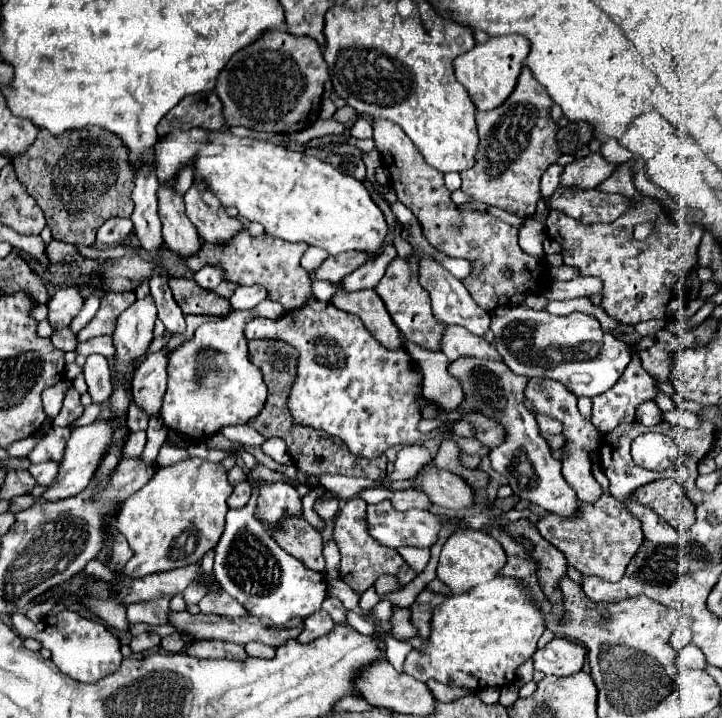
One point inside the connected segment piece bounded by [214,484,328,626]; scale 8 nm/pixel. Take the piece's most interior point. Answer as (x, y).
(266, 580)

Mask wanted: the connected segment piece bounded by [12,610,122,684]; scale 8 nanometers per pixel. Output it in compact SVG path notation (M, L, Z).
M62 610L58 614L44 618L42 626L40 622L30 622L24 614L18 612L12 614L12 626L20 638L34 638L46 650L50 650L50 660L56 664L56 668L76 682L96 684L98 680L114 674L122 662L120 640L104 624L82 618L80 614L70 610Z

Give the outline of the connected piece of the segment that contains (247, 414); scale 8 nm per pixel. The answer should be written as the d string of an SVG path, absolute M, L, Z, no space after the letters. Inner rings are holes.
M266 299L250 310L232 310L226 318L204 322L190 342L184 342L170 354L168 390L160 408L164 424L184 436L200 440L218 434L222 426L246 424L254 418L266 402L266 384L262 380L262 370L248 358L244 324L250 318L277 319L285 313L280 303ZM198 358L204 358L204 362ZM170 400L174 402L170 404Z

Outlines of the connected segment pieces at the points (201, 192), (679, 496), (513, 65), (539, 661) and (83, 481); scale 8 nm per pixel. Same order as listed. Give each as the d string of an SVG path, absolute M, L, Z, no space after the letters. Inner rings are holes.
M192 184L184 194L184 204L186 216L198 228L198 234L206 244L228 244L244 230L238 218L230 218L224 208L216 204L216 198L206 190L206 186Z
M672 478L650 482L636 490L636 498L648 504L676 530L688 530L694 524L694 504L686 496L682 484Z
M512 34L512 36L490 38L484 44L476 44L470 52L454 60L456 78L468 90L476 110L492 110L512 94L516 80L520 76L520 68L528 54L530 54L530 40L524 36Z
M554 638L544 648L538 648L532 654L534 670L554 676L568 676L584 666L586 650L580 644L566 642L566 638Z
M118 416L118 418L108 418L108 420L96 420L88 426L80 426L72 432L70 440L68 440L68 446L66 446L66 454L64 454L64 460L60 464L60 472L58 472L58 478L54 480L54 484L50 484L50 488L46 488L44 492L44 498L54 502L58 498L68 498L68 496L74 496L78 492L82 492L94 472L98 470L102 458L108 454L108 450L114 446L114 434L116 434L116 428L114 426L124 426L124 430L128 430L128 418L124 416Z

